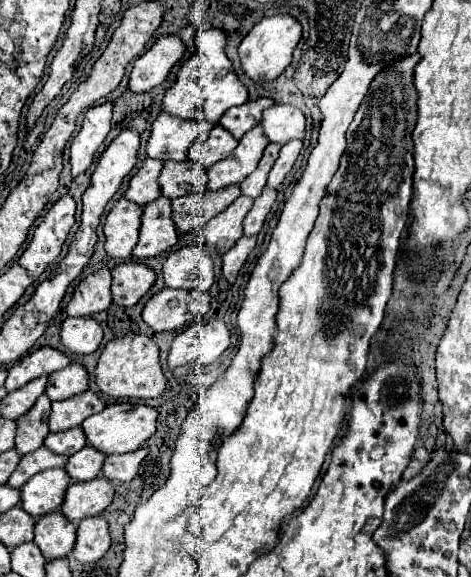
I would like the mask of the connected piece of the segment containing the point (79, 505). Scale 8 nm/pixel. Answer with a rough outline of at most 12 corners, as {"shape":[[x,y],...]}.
{"shape":[[105,476],[75,482],[61,512],[73,522],[101,514],[111,504]]}

